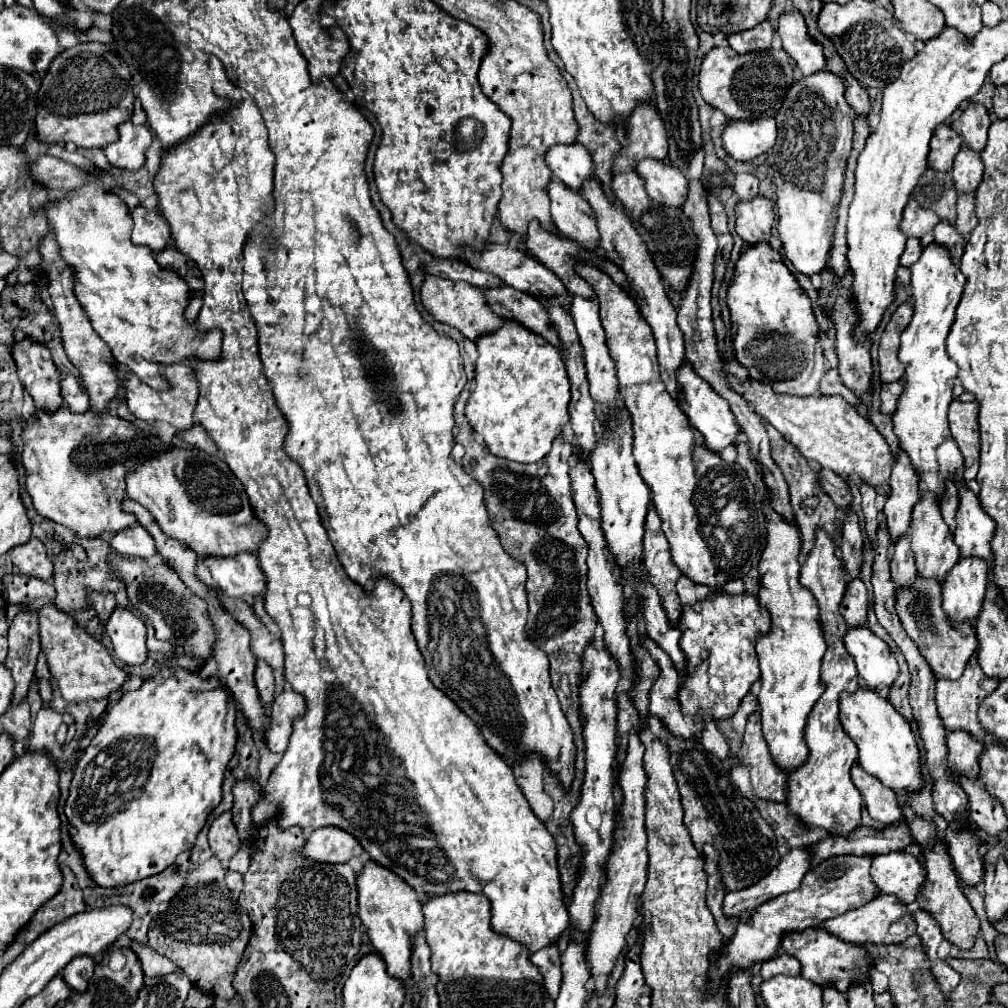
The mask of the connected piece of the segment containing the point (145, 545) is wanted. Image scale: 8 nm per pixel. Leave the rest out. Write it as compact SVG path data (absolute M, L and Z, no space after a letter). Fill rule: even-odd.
M132 525L132 527L124 529L124 531L118 531L110 539L110 545L120 555L128 555L128 557L144 557L144 559L150 559L150 557L156 555L152 537L140 525Z

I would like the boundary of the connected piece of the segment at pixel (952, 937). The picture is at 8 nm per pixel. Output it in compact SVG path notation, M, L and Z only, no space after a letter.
M902 807L902 811L904 811L904 819L908 821L908 827L912 831L912 837L920 845L926 845L926 853L924 855L926 855L926 871L928 871L928 877L926 877L926 881L924 881L920 893L918 893L918 899L916 899L918 909L930 913L936 919L936 923L942 929L944 939L948 939L952 945L956 945L958 949L972 949L972 945L976 941L976 935L980 931L980 921L978 921L974 909L970 907L968 899L964 897L964 893L958 887L956 873L952 869L952 863L948 859L948 853L946 853L944 843L936 841L936 825L932 821L920 819L910 807Z

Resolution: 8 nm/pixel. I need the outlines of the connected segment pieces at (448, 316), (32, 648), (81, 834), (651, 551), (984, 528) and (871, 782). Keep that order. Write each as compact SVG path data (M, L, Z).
M426 275L424 283L422 283L422 295L420 297L422 297L422 305L426 307L428 313L434 315L436 321L442 321L446 325L456 327L470 341L476 341L482 335L494 333L496 329L500 329L504 325L504 319L500 319L488 307L484 291L480 291L478 287L468 287L468 283L452 283L450 279Z
M20 611L10 623L8 631L8 657L6 667L12 671L12 679L16 681L14 703L22 701L28 693L36 659L40 653L40 635L38 635L38 611Z
M162 669L156 677L146 679L144 685L138 691L122 693L122 697L112 707L112 711L108 711L106 717L102 719L98 733L92 737L90 745L80 753L80 757L74 765L70 795L68 795L66 807L64 807L64 813L68 817L70 839L72 839L74 847L78 847L78 851L82 853L86 871L96 885L100 885L100 887L122 887L122 885L136 883L140 879L152 877L152 875L164 871L166 867L174 865L176 857L182 851L190 851L194 847L196 835L202 831L208 815L214 811L214 807L222 799L222 779L224 779L224 773L226 773L230 759L234 757L234 747L236 747L236 739L238 739L236 727L234 727L236 711L238 711L238 707L236 707L232 695L222 687L220 679L216 679L216 677L202 679L198 673L190 673L190 671L184 671L184 669Z
M652 505L646 515L644 565L648 569L648 581L660 591L670 623L678 623L682 613L682 605L676 593L676 581L680 579L680 569L672 563L668 541L660 531L660 517L656 515L656 509Z
M958 487L958 511L956 511L956 531L954 543L960 547L962 557L980 557L986 559L990 569L994 567L994 555L990 549L990 539L994 535L994 521L980 507L978 497L966 487Z
M858 765L852 769L852 781L854 781L856 789L862 793L866 809L874 821L884 823L884 825L892 825L892 823L900 821L902 811L898 805L898 797L892 789L882 785L880 779L868 775Z

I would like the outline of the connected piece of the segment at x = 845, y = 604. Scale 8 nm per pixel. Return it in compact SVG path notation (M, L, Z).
M852 579L848 583L844 601L840 605L840 613L846 619L848 627L864 627L868 613L868 591L862 579Z

